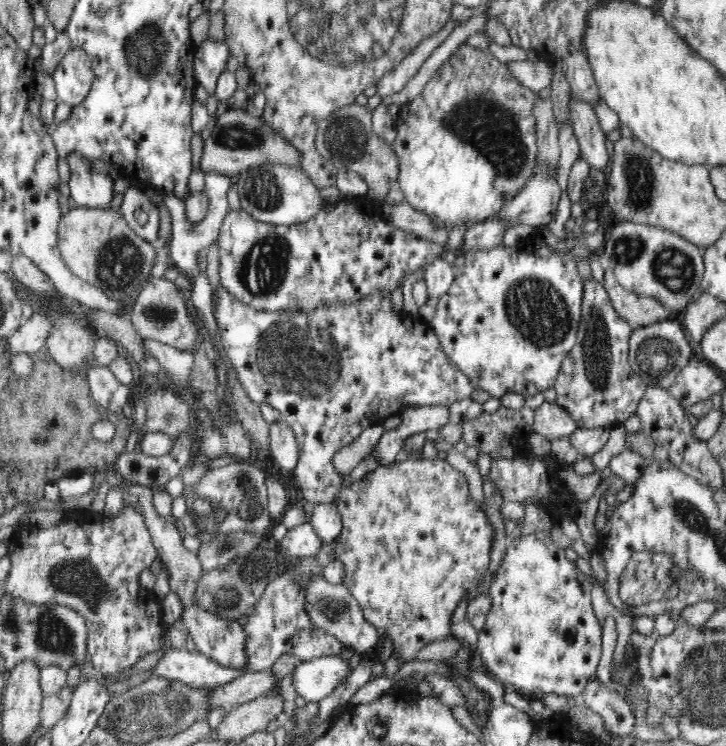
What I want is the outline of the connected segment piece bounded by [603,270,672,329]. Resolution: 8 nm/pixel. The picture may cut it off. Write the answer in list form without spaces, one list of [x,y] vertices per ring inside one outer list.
[[[610,270],[605,272],[603,286],[618,315],[633,329],[665,321],[672,315],[670,308],[656,298],[640,296],[624,289]]]

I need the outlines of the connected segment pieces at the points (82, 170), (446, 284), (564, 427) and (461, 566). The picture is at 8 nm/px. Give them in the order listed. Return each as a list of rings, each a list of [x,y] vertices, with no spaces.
[[[78,151],[68,153],[65,159],[71,169],[68,183],[76,204],[91,209],[111,209],[114,181],[110,175],[94,172],[90,160]]]
[[[444,256],[436,257],[428,266],[422,280],[427,285],[428,301],[419,308],[419,316],[425,322],[432,322],[438,300],[446,294],[454,283],[457,271],[446,261]]]
[[[544,401],[533,412],[533,433],[541,434],[549,441],[569,437],[570,433],[578,429],[570,414],[556,403]]]
[[[402,458],[389,465],[378,465],[377,469],[371,470],[360,481],[354,481],[353,484],[342,486],[338,498],[334,502],[341,514],[343,527],[340,536],[334,542],[334,557],[344,565],[345,575],[342,583],[350,591],[350,594],[358,601],[366,620],[374,627],[384,628],[384,637],[391,639],[393,656],[400,661],[411,660],[416,652],[422,650],[428,643],[436,640],[444,640],[450,636],[450,621],[454,610],[460,603],[460,599],[472,588],[478,586],[482,574],[488,570],[491,556],[491,546],[493,539],[492,525],[486,518],[481,505],[470,495],[468,480],[462,471],[454,469],[446,459],[410,459]]]

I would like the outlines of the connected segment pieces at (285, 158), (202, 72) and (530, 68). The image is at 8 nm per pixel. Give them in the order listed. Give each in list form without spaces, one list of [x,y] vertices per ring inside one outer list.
[[[223,107],[217,115],[216,125],[203,143],[199,168],[206,175],[216,172],[231,178],[254,165],[280,163],[300,166],[301,164],[301,154],[279,134],[275,134],[262,117],[250,115],[245,107],[240,109]]]
[[[206,40],[195,50],[193,68],[197,84],[204,86],[210,96],[214,96],[220,74],[227,69],[230,56],[225,41]]]
[[[515,59],[506,62],[506,66],[510,68],[510,73],[516,77],[518,83],[527,86],[535,93],[551,86],[552,70],[544,61],[530,62]]]

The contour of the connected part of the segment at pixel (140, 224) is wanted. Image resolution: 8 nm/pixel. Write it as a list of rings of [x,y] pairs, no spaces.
[[[130,186],[123,193],[119,212],[136,235],[156,244],[160,226],[158,207],[145,193],[144,186]]]

